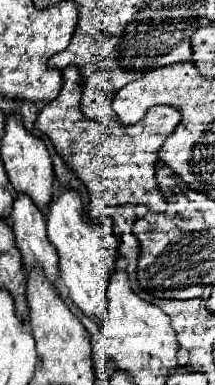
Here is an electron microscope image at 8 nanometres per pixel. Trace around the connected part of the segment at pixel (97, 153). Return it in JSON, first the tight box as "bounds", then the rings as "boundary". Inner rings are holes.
{"bounds":[36,68,180,218],"boundary":[[[66,68],[62,72],[62,92],[58,98],[48,102],[38,114],[36,128],[42,130],[54,144],[54,150],[60,154],[64,164],[86,184],[90,192],[88,216],[98,218],[100,208],[104,206],[124,206],[124,204],[144,204],[152,212],[164,212],[166,200],[156,184],[156,162],[158,150],[164,140],[172,134],[180,122],[180,112],[168,106],[150,108],[148,114],[134,126],[120,128],[112,134],[104,124],[88,120],[80,110],[82,96],[82,78],[76,68]]]}

